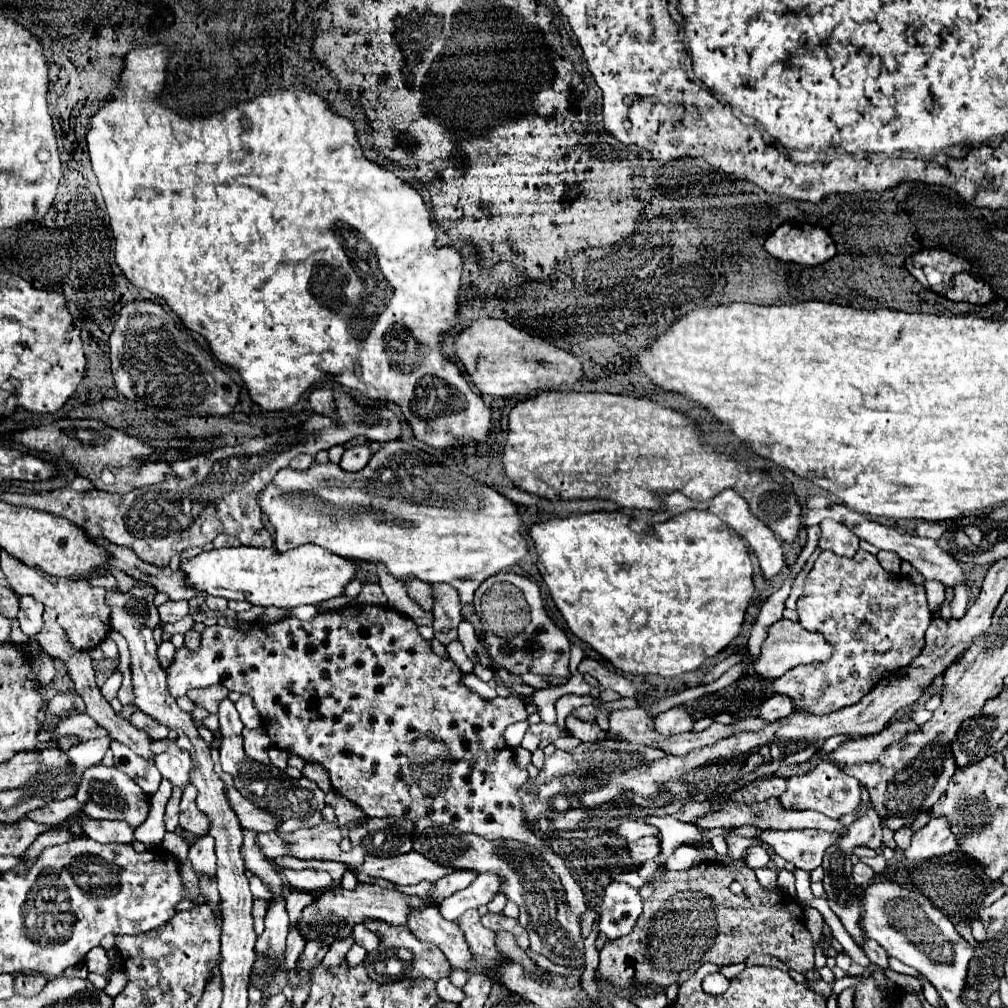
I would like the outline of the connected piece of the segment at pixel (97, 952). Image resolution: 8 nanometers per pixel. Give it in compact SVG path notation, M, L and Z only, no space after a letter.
M98 946L90 954L86 954L86 968L90 972L94 972L94 974L106 974L112 968L112 964L110 964L110 960L106 956L106 950Z

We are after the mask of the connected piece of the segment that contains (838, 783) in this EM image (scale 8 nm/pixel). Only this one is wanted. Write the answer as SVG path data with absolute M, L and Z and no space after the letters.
M820 762L814 770L790 778L786 792L780 796L780 802L784 808L816 810L830 818L840 818L856 808L856 778L846 776L836 766L830 766L830 762Z

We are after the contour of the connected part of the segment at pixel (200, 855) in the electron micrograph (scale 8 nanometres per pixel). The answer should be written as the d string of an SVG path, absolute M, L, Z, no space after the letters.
M206 836L206 838L198 838L192 846L190 846L190 854L188 854L192 866L196 872L204 872L204 874L216 874L216 854L214 854L214 838Z

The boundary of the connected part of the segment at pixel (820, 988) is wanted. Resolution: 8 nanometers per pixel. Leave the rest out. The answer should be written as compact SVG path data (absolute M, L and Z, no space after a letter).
M816 978L816 980L806 980L804 984L806 984L806 988L816 990L818 994L822 994L824 998L830 998L832 996L832 982L826 982L826 980Z

